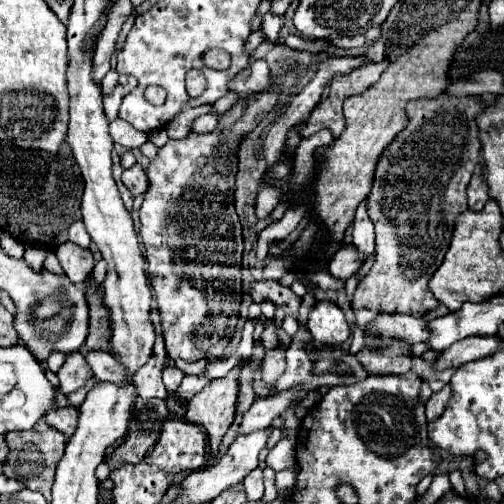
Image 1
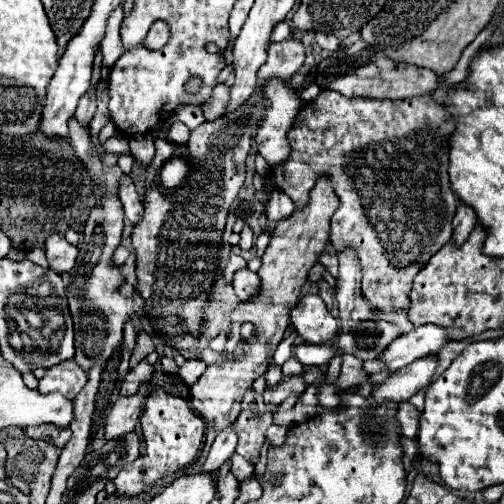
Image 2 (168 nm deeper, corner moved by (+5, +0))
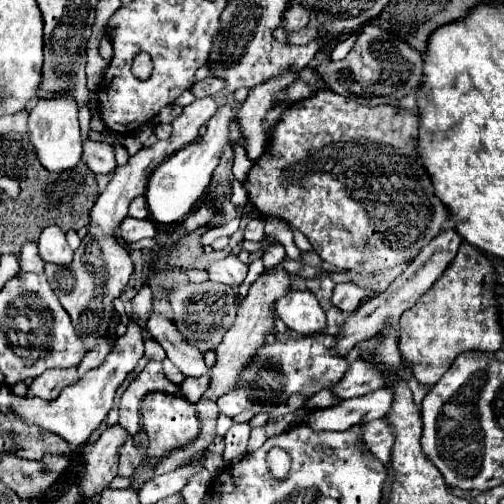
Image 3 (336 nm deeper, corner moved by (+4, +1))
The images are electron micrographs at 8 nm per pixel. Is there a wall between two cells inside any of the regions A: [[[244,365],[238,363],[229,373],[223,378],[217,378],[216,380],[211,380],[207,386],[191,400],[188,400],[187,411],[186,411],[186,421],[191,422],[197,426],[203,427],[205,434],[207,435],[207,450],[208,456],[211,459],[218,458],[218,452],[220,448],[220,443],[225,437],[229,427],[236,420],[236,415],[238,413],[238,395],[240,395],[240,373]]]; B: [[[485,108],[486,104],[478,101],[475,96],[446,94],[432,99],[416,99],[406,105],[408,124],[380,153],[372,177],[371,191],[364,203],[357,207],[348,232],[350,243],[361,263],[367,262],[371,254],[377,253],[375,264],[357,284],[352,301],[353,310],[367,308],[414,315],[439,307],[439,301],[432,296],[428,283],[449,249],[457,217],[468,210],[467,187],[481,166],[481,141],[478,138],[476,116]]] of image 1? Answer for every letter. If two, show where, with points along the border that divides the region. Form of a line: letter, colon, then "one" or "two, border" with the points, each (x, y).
A: one
B: two, border (365, 202), (366, 214), (373, 225), (376, 251)

